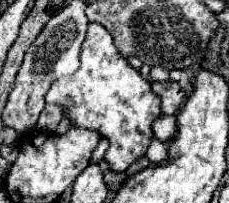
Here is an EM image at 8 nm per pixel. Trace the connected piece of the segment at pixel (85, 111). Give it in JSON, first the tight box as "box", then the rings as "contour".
{"box":[46,23,160,171],"contour":[[[98,23],[88,25],[88,35],[84,39],[82,51],[80,51],[80,69],[74,75],[56,79],[48,93],[46,103],[60,103],[64,107],[64,113],[70,113],[70,119],[78,127],[88,127],[100,131],[104,137],[110,139],[110,149],[106,151],[103,159],[112,165],[112,171],[126,171],[132,161],[136,161],[140,155],[146,153],[150,137],[152,137],[152,123],[160,115],[160,99],[152,93],[150,81],[144,81],[136,69],[128,65],[128,61],[118,53],[112,35]]]}

